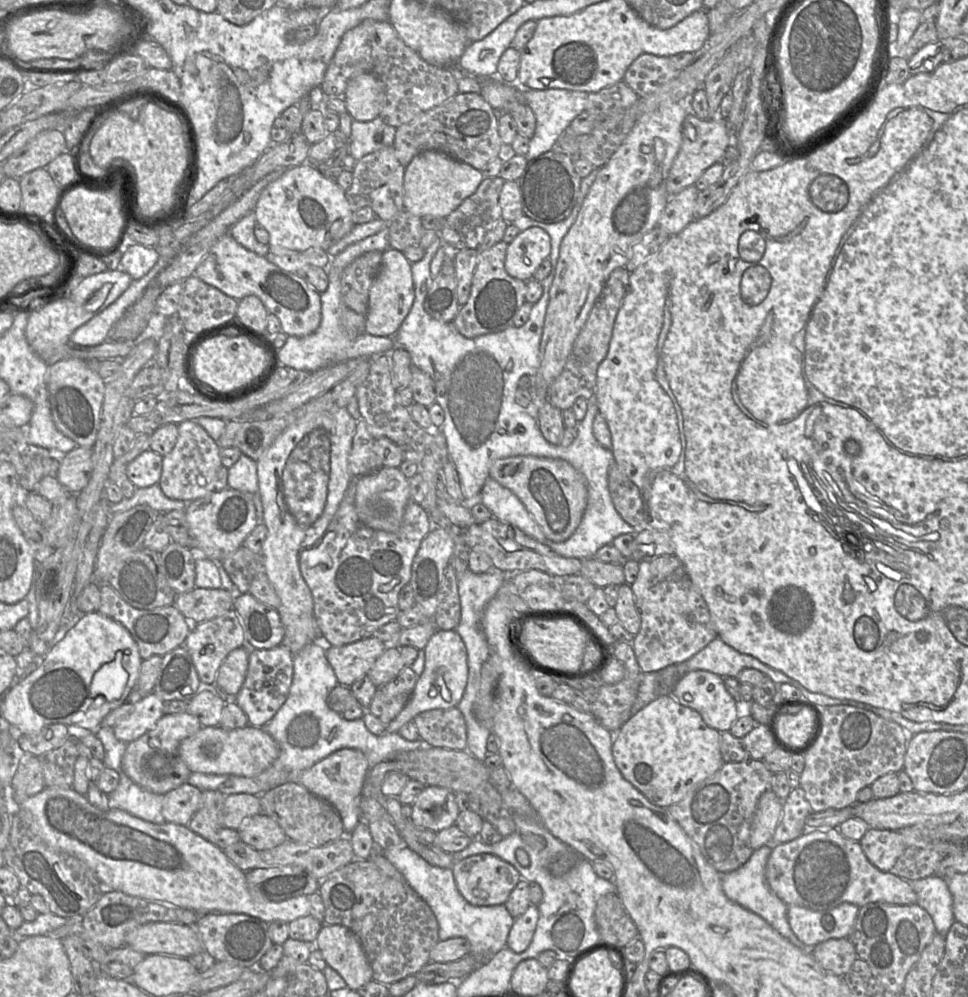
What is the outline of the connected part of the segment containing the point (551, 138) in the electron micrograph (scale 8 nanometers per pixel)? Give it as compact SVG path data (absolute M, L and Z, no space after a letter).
M521 86L520 91L525 103L531 107L536 117L535 133L530 140L529 150L525 155L527 160L530 161L552 150L553 145L569 127L572 120L585 110L589 93L565 89L535 90Z

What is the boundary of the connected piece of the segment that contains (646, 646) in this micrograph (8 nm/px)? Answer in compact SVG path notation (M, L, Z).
M663 555L640 561L637 579L631 588L641 614L641 628L631 644L642 673L657 672L669 665L684 662L718 637L706 601L676 555Z

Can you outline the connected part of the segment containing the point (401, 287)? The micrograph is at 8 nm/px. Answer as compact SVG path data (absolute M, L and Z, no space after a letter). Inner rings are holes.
M388 248L382 254L380 271L369 290L365 332L380 337L393 337L407 317L415 298L411 263L403 252Z

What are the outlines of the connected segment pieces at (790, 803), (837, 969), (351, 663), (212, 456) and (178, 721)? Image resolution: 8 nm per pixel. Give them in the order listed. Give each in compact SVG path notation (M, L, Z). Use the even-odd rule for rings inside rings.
M800 786L793 789L783 801L782 816L771 843L778 845L800 837L807 830L805 819L811 813L803 789Z
M847 937L817 944L812 949L812 956L823 969L837 976L848 973L858 957L855 946Z
M370 636L343 646L326 646L326 658L340 685L350 687L367 675L387 645Z
M187 420L178 425L178 438L170 453L163 457L159 485L171 499L195 501L216 490L217 472L222 466L221 448L195 421Z
M189 712L165 714L151 730L127 744L121 770L137 785L160 795L187 783L192 772L180 758L178 747L182 740L198 732L201 727L198 718Z

